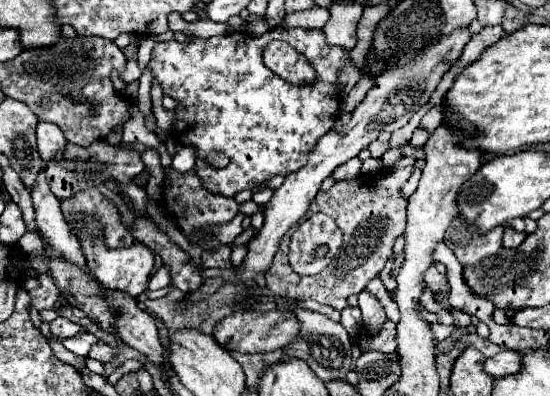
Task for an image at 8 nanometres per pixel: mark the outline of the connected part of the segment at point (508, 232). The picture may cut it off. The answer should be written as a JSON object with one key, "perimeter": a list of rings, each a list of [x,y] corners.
{"perimeter":[[[507,226],[503,232],[503,248],[517,248],[525,236],[527,236],[525,232],[515,232]]]}

